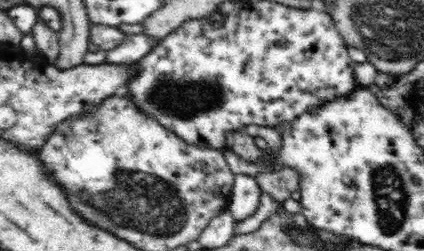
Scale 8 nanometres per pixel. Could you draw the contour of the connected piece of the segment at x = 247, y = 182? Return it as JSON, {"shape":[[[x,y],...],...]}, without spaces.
{"shape":[[[247,174],[235,175],[228,207],[233,215],[234,223],[255,214],[253,211],[259,206],[261,193],[261,188],[254,177]]]}

